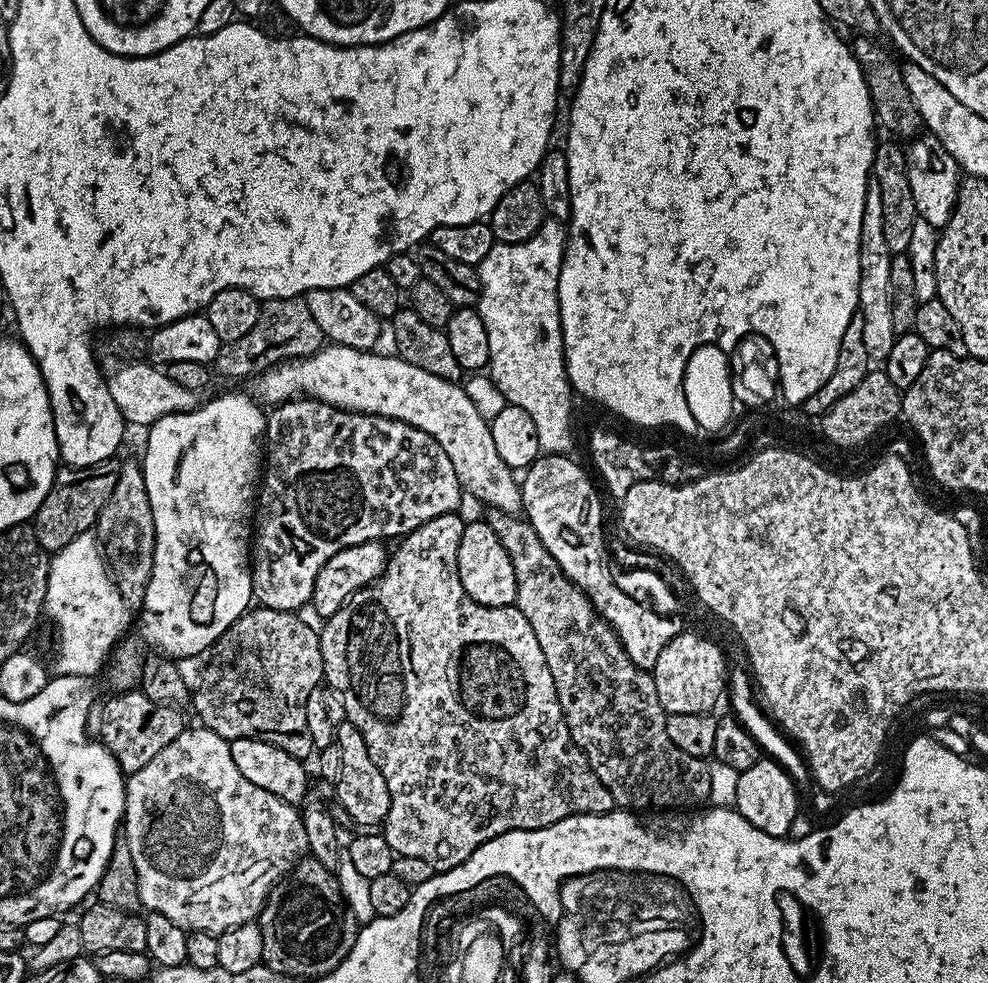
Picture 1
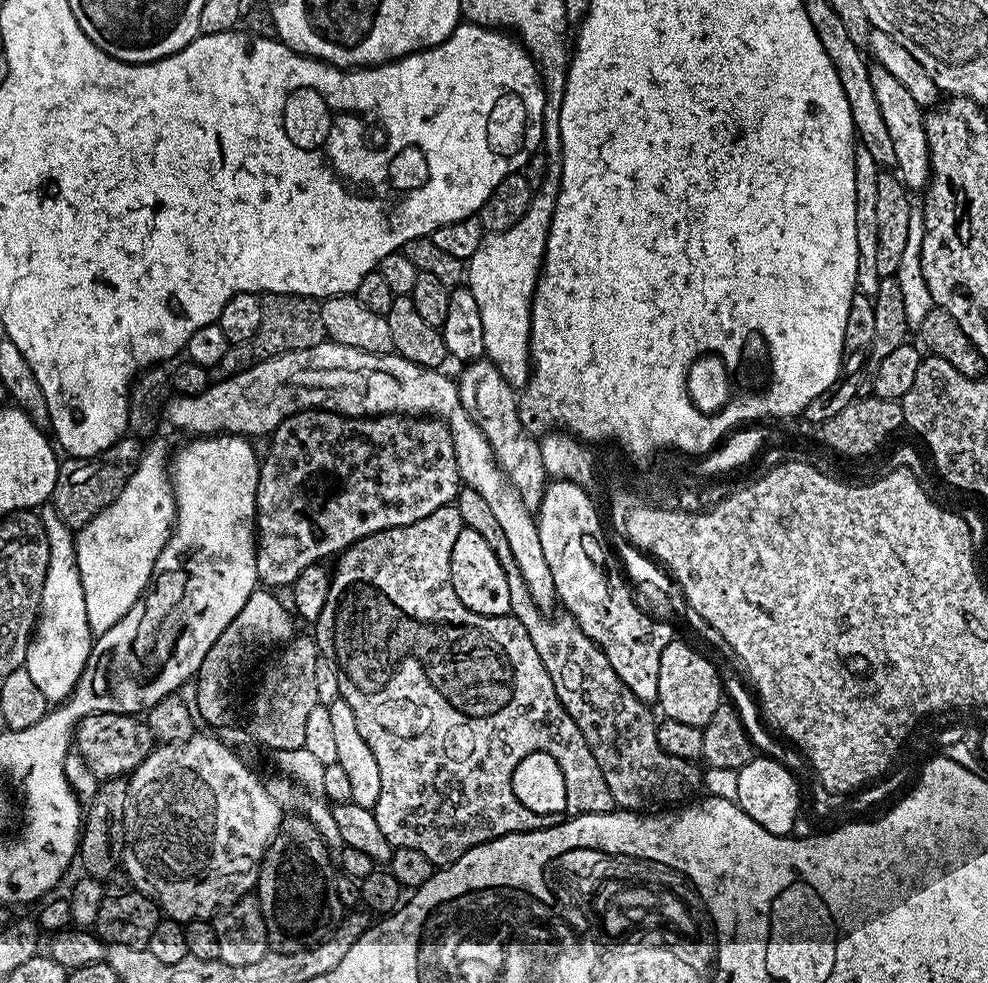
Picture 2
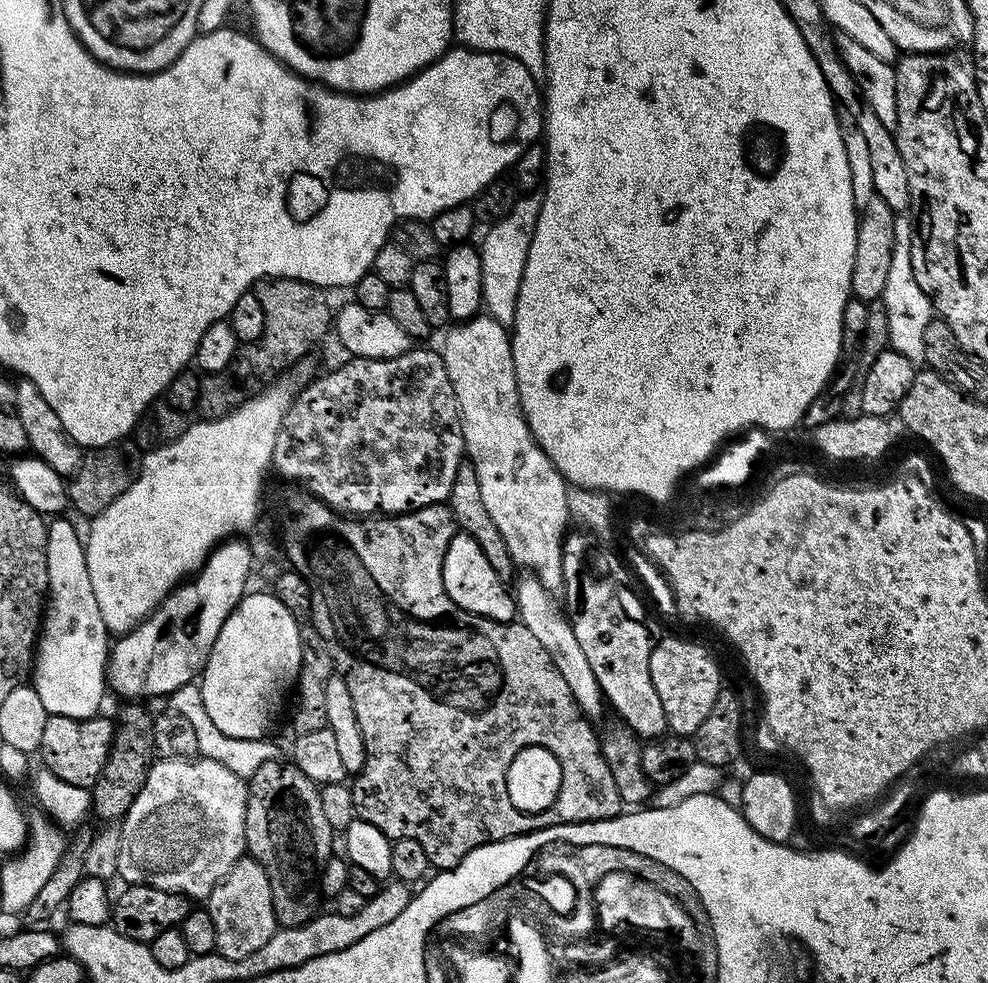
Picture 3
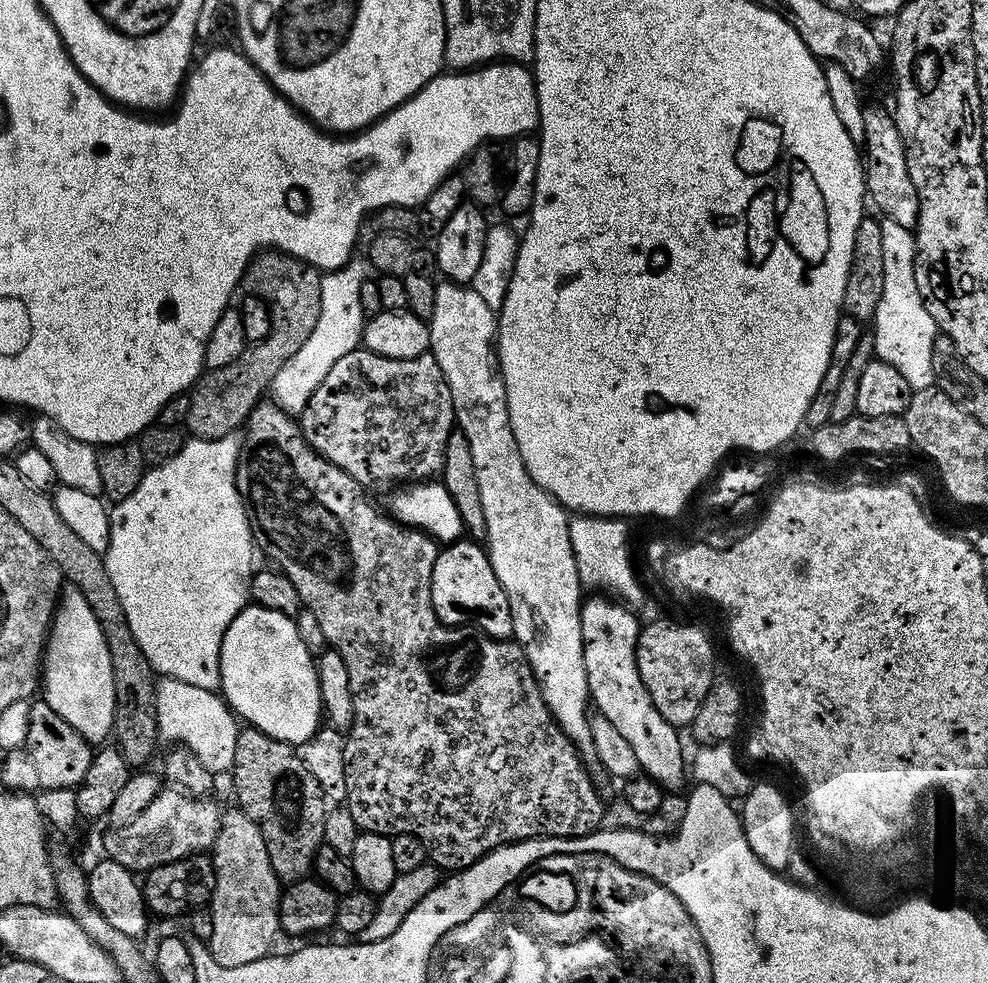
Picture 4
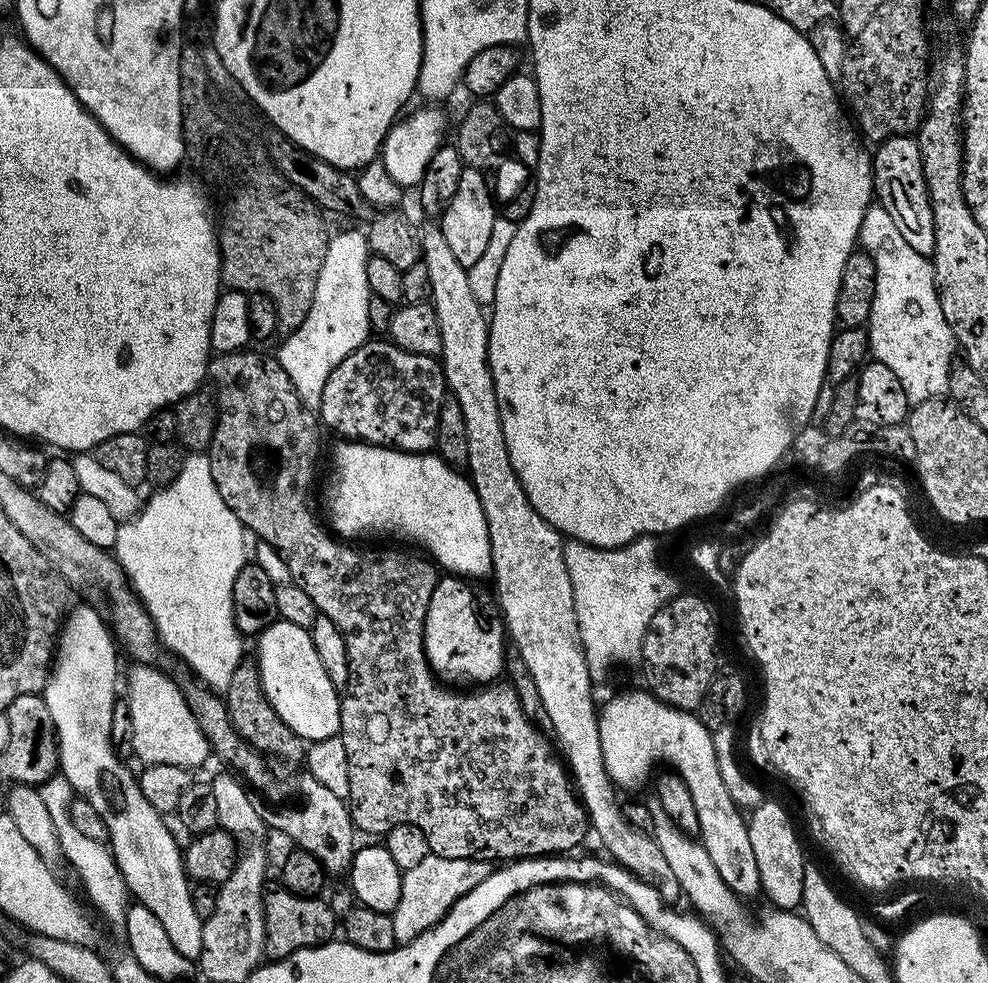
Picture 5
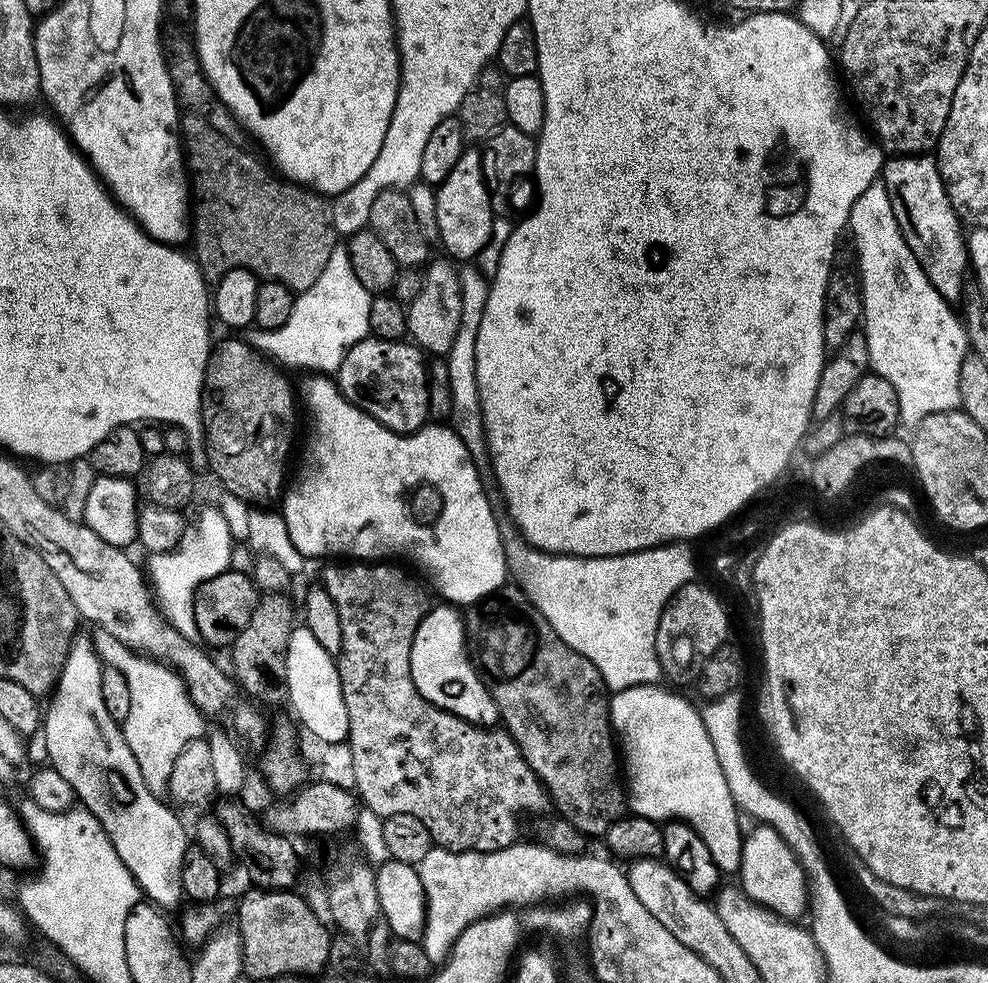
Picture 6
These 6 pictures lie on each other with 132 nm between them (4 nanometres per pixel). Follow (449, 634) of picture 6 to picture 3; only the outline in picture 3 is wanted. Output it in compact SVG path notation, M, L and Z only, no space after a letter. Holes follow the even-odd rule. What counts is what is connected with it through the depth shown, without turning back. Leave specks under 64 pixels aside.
M457 531L454 538L450 538L450 546L446 546L446 554L442 562L442 582L446 586L446 594L462 610L475 616L484 616L488 620L497 620L503 624L515 621L518 613L516 601L509 585L494 574L486 554L482 554L478 542L466 533Z

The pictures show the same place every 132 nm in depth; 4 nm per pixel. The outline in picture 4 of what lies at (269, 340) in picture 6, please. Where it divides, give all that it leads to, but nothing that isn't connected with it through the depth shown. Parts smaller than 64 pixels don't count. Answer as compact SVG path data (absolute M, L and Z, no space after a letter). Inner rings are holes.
M358 260L349 261L341 268L332 272L323 273L320 279L322 288L322 305L319 306L318 323L314 326L310 338L302 342L298 354L278 370L270 389L270 396L275 403L279 404L285 412L298 414L310 402L310 394L318 390L322 378L326 378L330 366L350 354L350 350L361 347L363 327L366 317L361 310L361 303L358 300L358 292L361 290L361 282L365 279L365 263Z

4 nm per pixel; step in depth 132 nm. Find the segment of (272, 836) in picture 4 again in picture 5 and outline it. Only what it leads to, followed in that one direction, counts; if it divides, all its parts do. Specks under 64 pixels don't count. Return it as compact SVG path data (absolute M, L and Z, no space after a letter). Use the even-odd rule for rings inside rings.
M241 662L234 670L234 678L226 693L228 720L234 730L251 748L257 748L269 758L280 760L300 760L306 756L306 744L282 718L278 718L276 707L266 698L260 681L260 669L252 662Z

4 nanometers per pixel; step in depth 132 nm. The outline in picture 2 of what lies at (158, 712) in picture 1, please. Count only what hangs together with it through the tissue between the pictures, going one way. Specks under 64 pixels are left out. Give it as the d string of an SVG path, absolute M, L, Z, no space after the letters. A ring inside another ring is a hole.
M95 712L92 716L83 716L74 733L74 748L100 782L124 778L135 772L153 747L152 731L143 719L136 716Z

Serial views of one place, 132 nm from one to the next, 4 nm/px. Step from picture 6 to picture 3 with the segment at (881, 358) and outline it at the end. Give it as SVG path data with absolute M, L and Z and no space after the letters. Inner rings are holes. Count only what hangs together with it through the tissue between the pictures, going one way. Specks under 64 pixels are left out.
M897 215L894 222L894 254L891 255L890 275L886 278L886 290L882 297L886 318L888 319L889 345L891 351L906 354L914 362L924 359L922 334L926 334L926 326L934 318L932 300L918 286L918 278L914 278L914 262L912 261L912 233L914 224L907 215Z

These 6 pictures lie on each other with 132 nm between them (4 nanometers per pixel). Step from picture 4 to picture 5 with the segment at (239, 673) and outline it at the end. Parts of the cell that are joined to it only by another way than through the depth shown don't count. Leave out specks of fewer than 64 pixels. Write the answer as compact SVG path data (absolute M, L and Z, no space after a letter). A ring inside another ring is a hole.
M277 619L276 623L259 633L254 663L260 669L260 681L266 698L276 707L278 718L294 730L301 740L311 742L330 738L340 730L341 693L326 678L318 650L314 650L312 633L302 626Z

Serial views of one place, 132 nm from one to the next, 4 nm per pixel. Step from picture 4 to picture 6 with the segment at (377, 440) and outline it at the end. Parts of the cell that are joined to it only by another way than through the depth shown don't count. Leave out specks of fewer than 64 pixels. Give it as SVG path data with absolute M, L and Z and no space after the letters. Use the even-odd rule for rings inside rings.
M369 335L359 340L344 355L340 369L334 374L334 379L340 386L340 393L350 403L361 408L366 414L370 414L378 422L382 422L382 426L390 430L411 434L419 432L425 424L429 423L428 364L425 353L415 343L404 340L380 340L374 335Z

